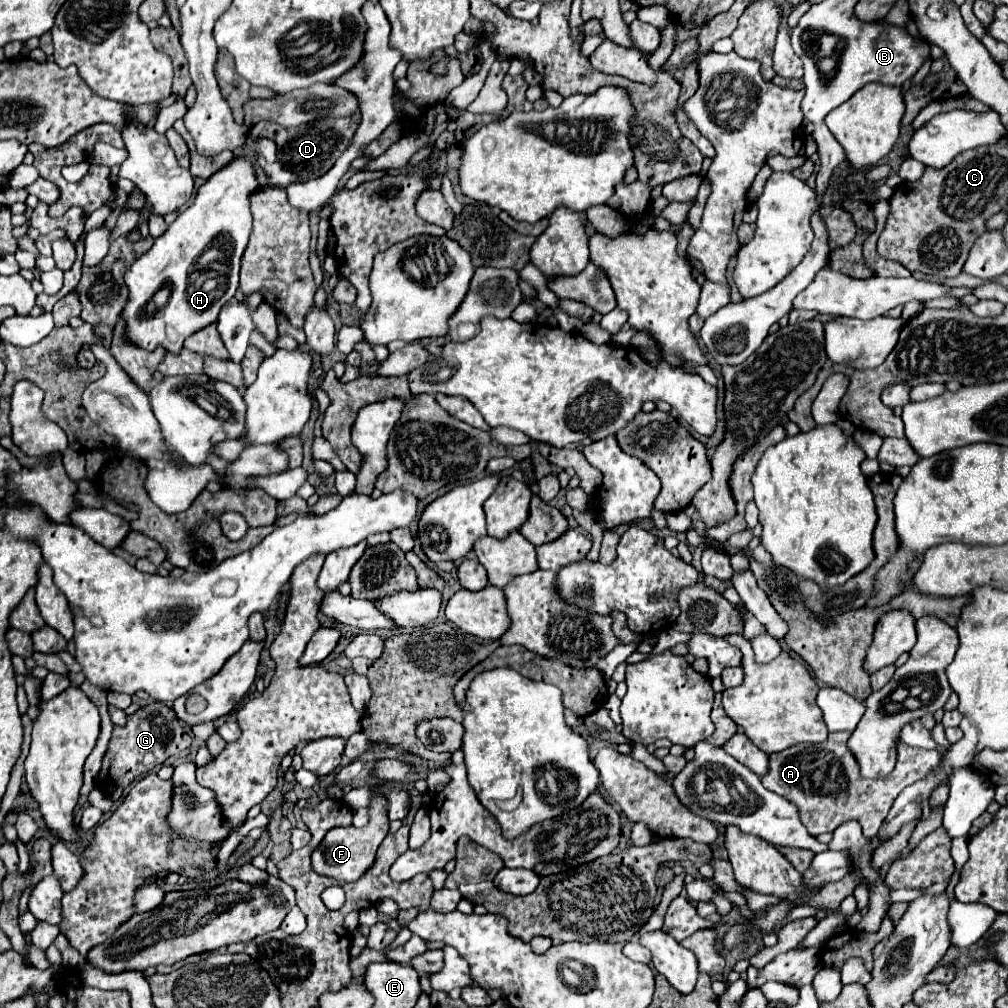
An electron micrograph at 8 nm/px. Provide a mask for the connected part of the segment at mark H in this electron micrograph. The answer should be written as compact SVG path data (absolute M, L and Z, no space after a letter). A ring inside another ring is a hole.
M248 138L242 154L234 154L224 168L212 174L196 190L194 202L182 210L168 230L154 240L154 246L130 266L124 276L130 296L122 312L130 342L144 350L154 350L156 344L162 344L166 350L178 352L184 338L216 322L220 308L236 294L240 258L252 232L250 196L260 188L254 168L260 156L264 160L276 160L276 144L270 138ZM166 284L172 288L168 304L148 314L146 308L154 292Z

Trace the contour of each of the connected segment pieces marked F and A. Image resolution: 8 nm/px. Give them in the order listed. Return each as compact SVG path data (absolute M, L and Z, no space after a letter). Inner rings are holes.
M374 792L374 798L370 802L370 822L364 828L346 826L346 828L332 828L320 842L320 846L312 852L312 870L320 876L344 880L344 882L356 882L376 860L376 850L384 836L388 834L388 812L386 812L388 800Z
M832 732L820 744L794 744L782 752L770 754L768 774L760 778L764 782L764 788L780 794L782 798L788 798L788 802L798 808L800 820L812 836L818 836L822 832L834 832L838 824L856 818L862 824L864 836L872 838L878 832L896 796L906 786L924 778L928 770L932 770L940 762L938 750L918 750L902 746L900 742L898 762L892 774L880 780L868 780L860 776L858 764L846 748L848 736L850 732Z

